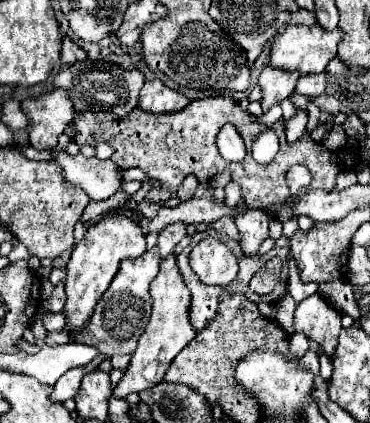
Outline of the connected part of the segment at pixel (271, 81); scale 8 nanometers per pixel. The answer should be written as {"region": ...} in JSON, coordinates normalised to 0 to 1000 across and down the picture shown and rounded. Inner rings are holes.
{"region":[[[714,158],[697,187],[697,201],[708,210],[708,262],[724,262],[735,248],[757,248],[773,229],[784,229],[805,182],[811,173],[768,173],[762,163]]]}

